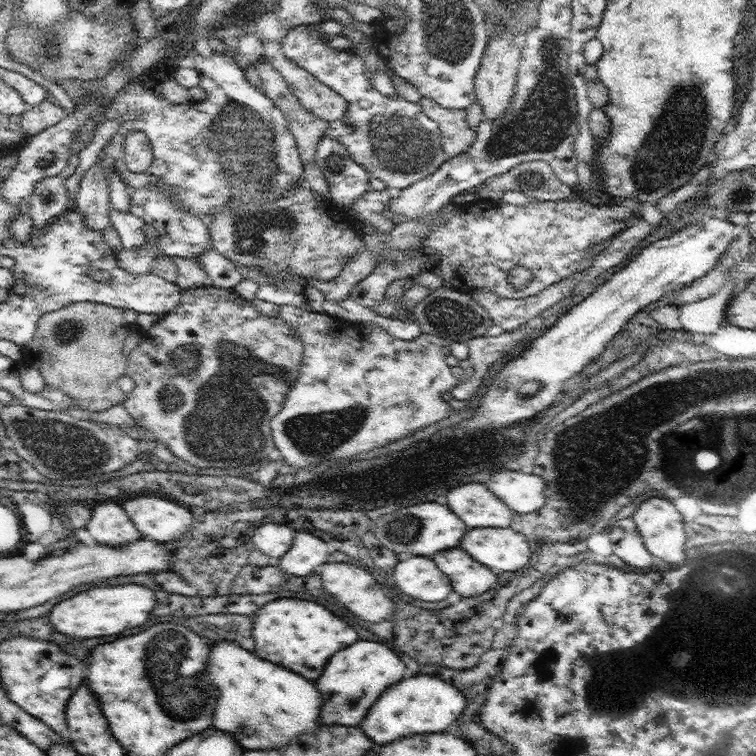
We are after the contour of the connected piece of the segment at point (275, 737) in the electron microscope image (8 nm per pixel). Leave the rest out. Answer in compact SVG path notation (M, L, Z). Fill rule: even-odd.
M220 639L211 647L212 652L210 655L208 674L210 674L212 682L214 682L214 684L218 686L218 690L220 690L220 700L218 700L218 708L216 708L216 712L214 712L214 724L212 727L232 735L245 749L258 750L263 748L266 750L267 748L280 748L291 742L293 738L298 738L305 732L314 732L323 726L319 721L319 718L321 718L322 694L318 692L318 688L316 688L314 682L306 680L304 676L300 676L300 674L296 674L296 672L290 672L290 670L286 670L286 668L280 668L280 666L276 666L276 664L272 664L272 662L268 662L268 660L260 660L260 658L256 660L256 656L254 656L252 652L242 650L238 644L232 644L232 642L228 642L228 640L222 642L222 639Z

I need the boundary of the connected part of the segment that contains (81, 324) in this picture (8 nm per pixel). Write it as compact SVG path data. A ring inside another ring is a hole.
M82 301L43 314L34 338L24 347L28 365L40 371L47 386L53 386L73 398L78 408L98 412L124 403L128 394L120 389L118 378L127 369L127 356L122 350L131 330L122 313L123 310L116 306Z

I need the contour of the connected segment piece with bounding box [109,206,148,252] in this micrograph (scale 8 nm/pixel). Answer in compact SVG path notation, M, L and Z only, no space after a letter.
M111 206L109 219L120 235L123 252L130 248L142 248L148 241L142 230L145 222L139 216L131 212L120 212Z

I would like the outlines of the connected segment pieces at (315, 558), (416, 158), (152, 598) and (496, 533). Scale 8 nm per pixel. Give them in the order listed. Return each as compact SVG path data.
M296 532L292 547L280 559L279 566L284 572L294 576L308 576L326 563L331 554L329 546L310 532Z
M308 25L292 28L284 37L282 50L288 59L348 101L345 115L329 123L324 136L343 144L351 157L366 168L371 178L385 182L390 191L396 192L434 174L449 158L443 149L438 123L426 116L418 103L400 96L382 95L365 75L365 60L360 56L357 58L352 51L330 46Z
M124 584L124 586L92 588L56 604L50 612L50 622L58 632L78 640L110 636L110 634L124 632L128 628L142 626L148 620L154 604L156 604L156 595L150 588L144 588L144 586Z
M472 528L460 542L474 560L492 572L514 572L528 566L530 547L526 536L512 528Z

